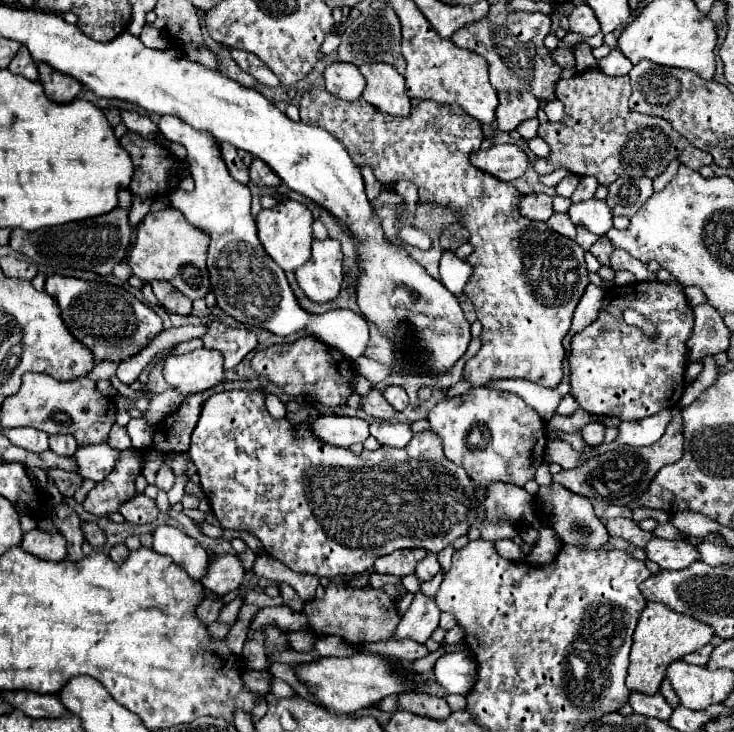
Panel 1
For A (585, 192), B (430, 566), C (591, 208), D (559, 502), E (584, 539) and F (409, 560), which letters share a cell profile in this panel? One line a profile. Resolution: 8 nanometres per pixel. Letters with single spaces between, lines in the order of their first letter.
A
B
C
D E
F

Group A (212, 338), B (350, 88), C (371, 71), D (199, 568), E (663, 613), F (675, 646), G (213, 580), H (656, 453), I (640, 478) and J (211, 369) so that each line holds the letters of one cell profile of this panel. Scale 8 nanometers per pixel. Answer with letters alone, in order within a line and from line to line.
A
B
C
D
E F
G
H I
J

